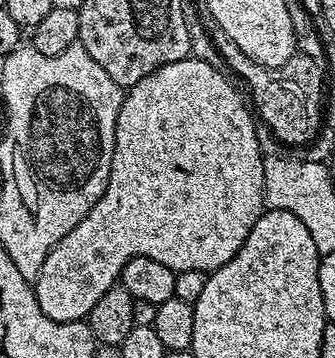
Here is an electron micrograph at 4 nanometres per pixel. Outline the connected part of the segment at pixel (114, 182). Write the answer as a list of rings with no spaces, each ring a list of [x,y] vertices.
[[[188,59],[177,63],[165,63],[160,69],[145,75],[145,79],[141,79],[136,85],[130,86],[126,90],[123,106],[117,115],[113,163],[105,191],[101,195],[101,199],[97,199],[97,203],[91,208],[89,215],[85,215],[85,219],[81,219],[81,223],[77,223],[77,227],[73,231],[69,231],[69,235],[65,235],[65,239],[61,239],[61,243],[57,243],[49,251],[45,263],[41,263],[41,271],[33,282],[37,303],[41,307],[41,311],[45,311],[45,315],[49,315],[49,319],[82,321],[90,318],[91,305],[87,303],[79,305],[79,253],[87,260],[87,269],[97,280],[103,281],[102,283],[111,283],[122,274],[125,263],[129,263],[129,259],[134,257],[157,259],[157,263],[165,263],[165,267],[169,267],[176,274],[181,271],[201,271],[210,274],[225,263],[229,263],[229,259],[233,259],[233,255],[237,255],[237,251],[241,251],[241,243],[245,243],[245,239],[249,239],[249,231],[253,231],[253,223],[257,223],[257,219],[265,211],[263,199],[263,159],[265,155],[257,143],[256,118],[253,116],[244,94],[242,92],[239,94],[226,81],[227,79],[224,74],[209,67],[209,63]]]

